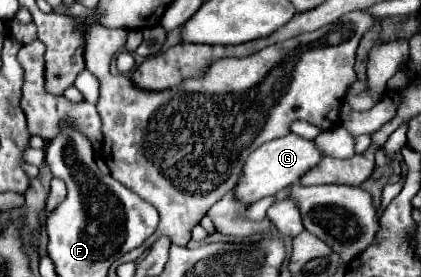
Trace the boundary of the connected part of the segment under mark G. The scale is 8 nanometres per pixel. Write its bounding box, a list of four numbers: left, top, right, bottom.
[236,134,324,204]

